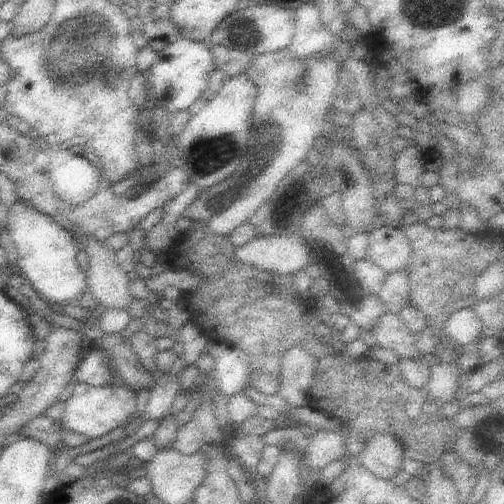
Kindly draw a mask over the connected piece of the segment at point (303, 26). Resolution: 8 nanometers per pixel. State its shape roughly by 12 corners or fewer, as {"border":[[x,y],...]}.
{"border":[[313,2],[296,10],[287,52],[297,60],[335,50],[335,36]]}

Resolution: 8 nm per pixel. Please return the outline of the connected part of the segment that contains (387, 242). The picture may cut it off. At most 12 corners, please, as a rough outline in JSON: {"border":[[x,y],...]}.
{"border":[[399,227],[368,233],[366,258],[386,273],[405,270],[411,248]]}

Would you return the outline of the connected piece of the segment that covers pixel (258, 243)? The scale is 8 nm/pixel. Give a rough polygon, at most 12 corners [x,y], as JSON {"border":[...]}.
{"border":[[295,231],[235,248],[235,260],[271,274],[311,263]]}

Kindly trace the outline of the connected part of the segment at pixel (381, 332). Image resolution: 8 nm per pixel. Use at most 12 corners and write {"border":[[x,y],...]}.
{"border":[[383,312],[370,331],[380,348],[415,359],[416,335],[398,314]]}

